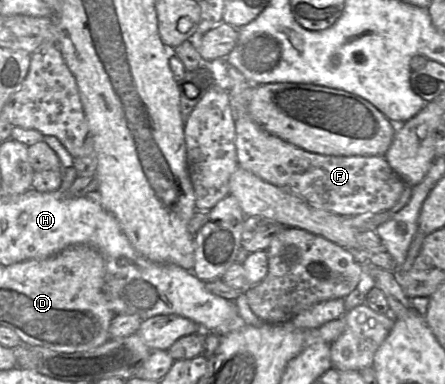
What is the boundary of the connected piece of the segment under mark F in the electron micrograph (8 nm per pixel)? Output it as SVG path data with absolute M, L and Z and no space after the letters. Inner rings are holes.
M227 62L227 70L232 79L229 91L230 106L235 122L235 146L239 167L242 167L262 180L284 187L301 196L316 208L342 217L361 214L377 214L390 210L400 199L405 183L392 170L385 156L331 156L303 150L267 132L250 115L251 84L242 73Z

